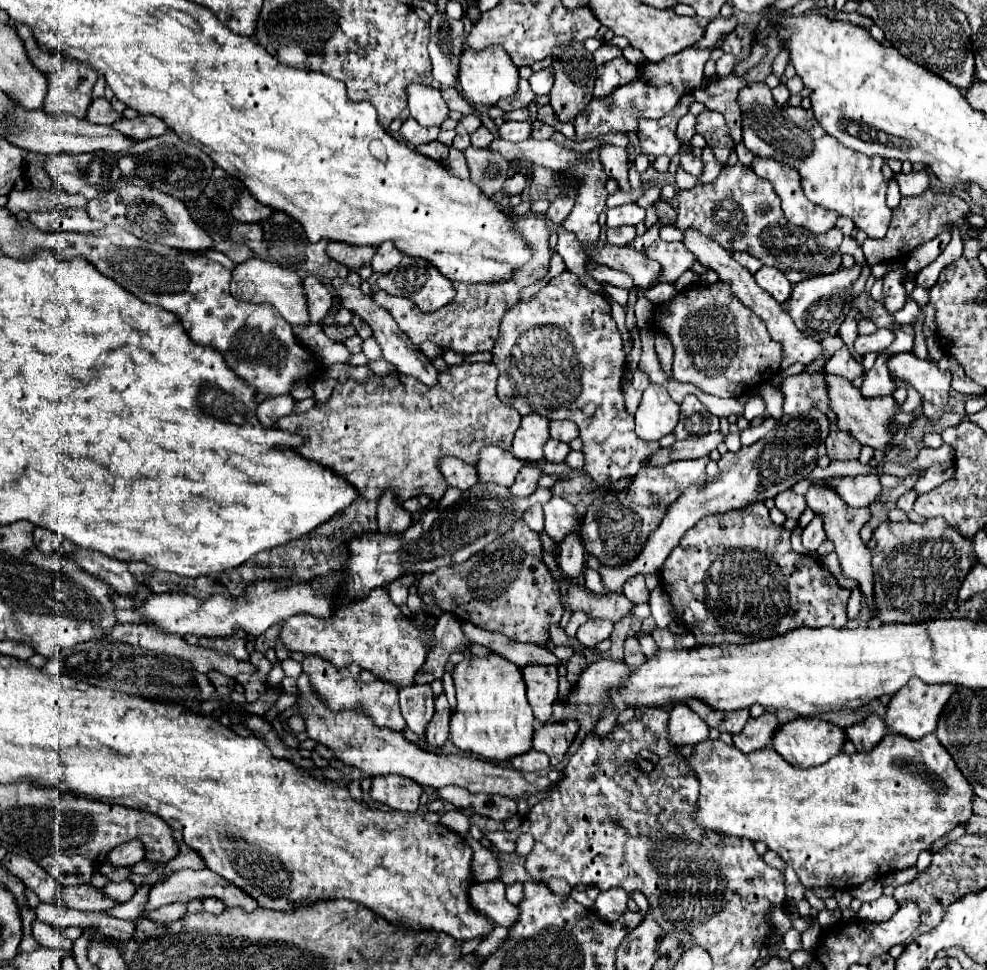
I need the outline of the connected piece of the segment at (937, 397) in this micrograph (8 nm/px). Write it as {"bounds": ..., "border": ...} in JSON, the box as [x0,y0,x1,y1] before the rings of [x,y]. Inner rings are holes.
{"bounds":[887,354,951,416],"border":[[[891,354],[887,368],[895,380],[915,388],[923,398],[923,414],[939,416],[947,404],[951,374],[941,372],[935,362],[919,360],[915,354]]]}

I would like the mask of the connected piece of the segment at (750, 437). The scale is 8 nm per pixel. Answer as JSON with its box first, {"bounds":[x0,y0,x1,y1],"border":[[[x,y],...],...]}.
{"bounds":[741,418,775,446],"border":[[[765,418],[761,424],[751,424],[749,428],[745,428],[743,432],[741,432],[741,444],[743,446],[751,446],[751,444],[755,444],[759,438],[763,438],[763,436],[767,436],[773,428],[775,428],[775,420],[773,418]]]}

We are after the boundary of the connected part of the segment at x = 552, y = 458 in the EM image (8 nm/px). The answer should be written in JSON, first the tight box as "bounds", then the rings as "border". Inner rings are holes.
{"bounds":[545,438,571,462],"border":[[[551,438],[551,440],[545,444],[545,460],[547,460],[547,462],[563,462],[565,456],[569,454],[569,450],[571,450],[569,444]]]}

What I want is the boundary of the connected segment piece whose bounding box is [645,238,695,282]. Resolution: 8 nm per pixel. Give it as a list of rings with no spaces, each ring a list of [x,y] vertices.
[[[657,238],[645,252],[661,264],[659,282],[675,282],[695,262],[695,256],[683,246],[683,242],[663,242]]]

